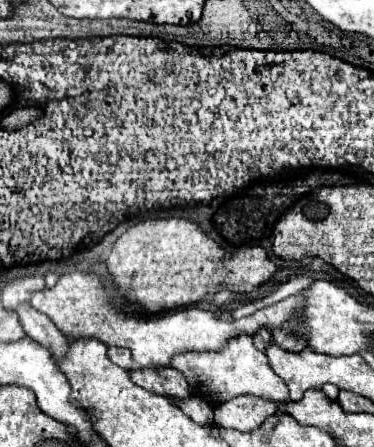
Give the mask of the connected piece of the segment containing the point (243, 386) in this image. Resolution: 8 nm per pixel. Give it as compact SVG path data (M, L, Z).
M244 332L242 336L234 336L234 340L230 340L222 352L180 352L174 356L172 368L182 372L190 384L194 378L194 390L216 402L242 394L252 394L274 402L288 402L286 384L272 372L266 354L254 348L252 336L246 336Z

